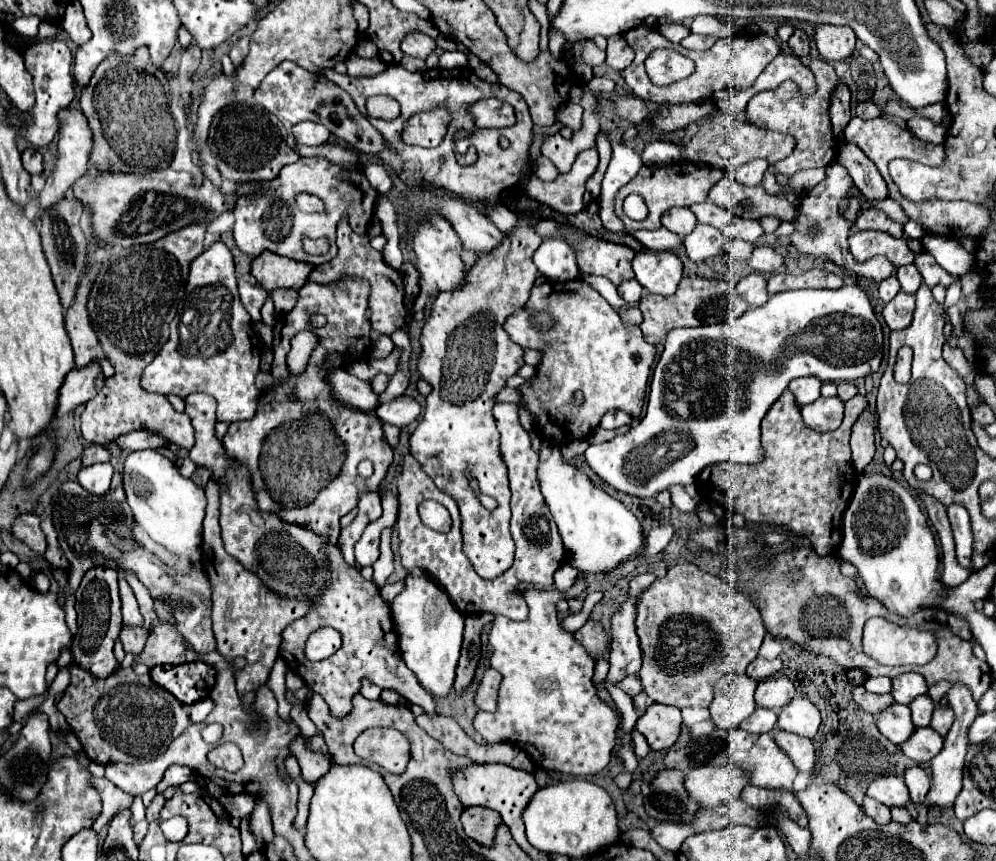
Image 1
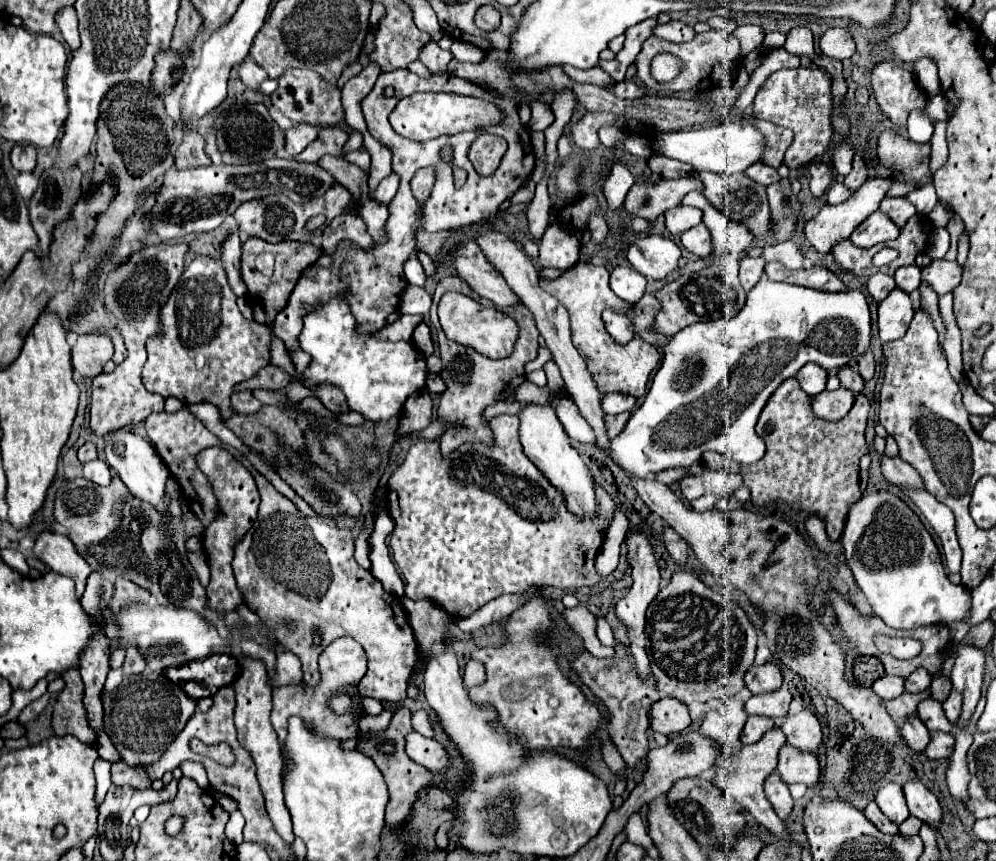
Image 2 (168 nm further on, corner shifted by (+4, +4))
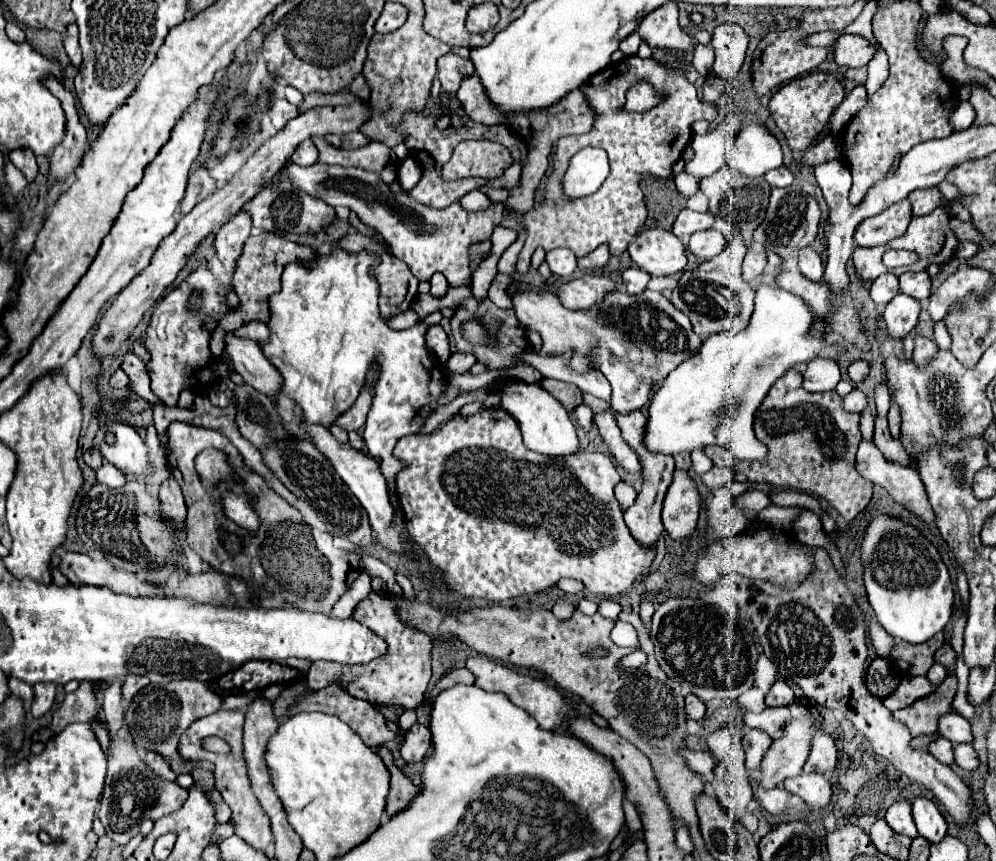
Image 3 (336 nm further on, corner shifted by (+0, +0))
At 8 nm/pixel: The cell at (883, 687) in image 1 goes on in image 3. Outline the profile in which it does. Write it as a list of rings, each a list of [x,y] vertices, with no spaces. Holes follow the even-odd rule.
[[[908,676],[898,684],[896,692],[884,698],[884,704],[890,710],[898,710],[902,706],[910,706],[914,700],[918,700],[920,696],[926,696],[928,692],[934,692],[934,686],[924,676],[916,676],[916,678]]]

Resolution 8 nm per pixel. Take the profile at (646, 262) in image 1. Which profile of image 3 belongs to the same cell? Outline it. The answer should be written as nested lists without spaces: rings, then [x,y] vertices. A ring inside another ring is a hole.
[[[652,228],[640,232],[628,246],[630,258],[650,276],[670,276],[686,266],[684,244],[668,230]]]

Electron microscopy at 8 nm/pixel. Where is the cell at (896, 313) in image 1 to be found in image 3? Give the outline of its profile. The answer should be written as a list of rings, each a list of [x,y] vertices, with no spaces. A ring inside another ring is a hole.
[[[902,294],[894,296],[882,314],[888,336],[894,340],[902,340],[908,332],[914,330],[918,322],[918,314],[920,314],[918,300],[910,296],[902,296]]]

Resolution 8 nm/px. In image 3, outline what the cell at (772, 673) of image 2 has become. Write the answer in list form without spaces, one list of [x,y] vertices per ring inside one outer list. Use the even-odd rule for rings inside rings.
[[[776,680],[766,694],[766,706],[788,706],[792,702],[794,702],[792,688],[786,682]]]

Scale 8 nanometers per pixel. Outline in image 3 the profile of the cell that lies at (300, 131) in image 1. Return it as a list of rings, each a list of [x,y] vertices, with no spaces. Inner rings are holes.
[[[306,140],[298,146],[298,150],[292,154],[292,162],[298,166],[310,166],[318,160],[318,150],[312,140]]]

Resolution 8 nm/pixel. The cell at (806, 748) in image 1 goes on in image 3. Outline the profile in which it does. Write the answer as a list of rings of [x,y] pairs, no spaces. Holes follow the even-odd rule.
[[[810,772],[810,774],[798,774],[788,780],[784,780],[784,788],[790,794],[800,796],[806,804],[814,808],[824,808],[830,804],[832,788],[830,782],[820,774],[820,772]]]

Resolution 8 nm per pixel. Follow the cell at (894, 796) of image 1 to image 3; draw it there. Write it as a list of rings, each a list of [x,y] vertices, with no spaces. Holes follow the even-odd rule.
[[[896,802],[888,808],[886,812],[886,822],[888,826],[898,832],[898,834],[904,834],[904,836],[910,836],[910,838],[916,838],[918,836],[918,830],[916,830],[916,824],[912,820],[912,808],[910,808],[910,802]]]

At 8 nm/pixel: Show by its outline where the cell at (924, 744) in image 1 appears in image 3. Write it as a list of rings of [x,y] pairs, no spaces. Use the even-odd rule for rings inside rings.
[[[956,744],[952,748],[954,752],[954,762],[964,768],[964,770],[976,770],[978,768],[978,756],[972,748],[972,744]]]

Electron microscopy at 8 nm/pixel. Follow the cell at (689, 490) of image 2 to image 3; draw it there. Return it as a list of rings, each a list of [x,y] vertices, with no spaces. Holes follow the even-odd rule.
[[[714,466],[710,472],[706,472],[702,476],[702,482],[706,488],[720,488],[720,486],[728,486],[734,478],[734,472],[730,468],[718,468]]]

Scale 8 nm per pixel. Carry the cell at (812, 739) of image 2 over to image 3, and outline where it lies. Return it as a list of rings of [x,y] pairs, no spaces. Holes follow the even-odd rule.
[[[814,730],[810,756],[804,764],[804,772],[826,772],[834,770],[834,766],[836,766],[836,746],[832,736],[822,730]]]

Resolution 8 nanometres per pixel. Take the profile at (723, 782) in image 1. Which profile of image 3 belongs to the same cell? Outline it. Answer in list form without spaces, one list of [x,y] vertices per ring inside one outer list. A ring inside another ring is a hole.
[[[792,720],[784,728],[784,736],[774,740],[770,750],[764,754],[760,768],[752,772],[752,778],[762,788],[776,788],[784,778],[802,772],[802,766],[810,752],[812,728],[808,722]]]

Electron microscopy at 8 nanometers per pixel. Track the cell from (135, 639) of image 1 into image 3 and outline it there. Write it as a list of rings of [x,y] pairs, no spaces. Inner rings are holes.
[[[126,676],[126,678],[124,678],[124,684],[122,684],[122,696],[124,696],[126,704],[130,704],[132,698],[134,698],[134,694],[136,694],[138,690],[142,690],[148,682],[150,682],[150,680],[148,680],[146,676]]]

